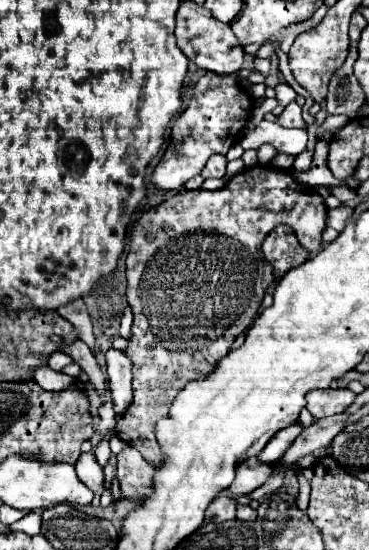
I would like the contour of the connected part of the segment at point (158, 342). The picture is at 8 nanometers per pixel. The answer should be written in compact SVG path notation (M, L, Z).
M255 165L255 167L247 167L239 175L231 177L223 189L217 189L217 191L181 191L181 193L165 199L161 205L145 211L141 215L141 219L133 225L131 245L129 245L129 255L127 255L127 283L129 283L129 287L127 287L127 301L129 301L129 307L133 309L133 327L131 327L133 339L131 339L129 349L125 351L133 359L133 403L125 411L123 419L117 423L117 435L125 443L129 443L131 447L135 447L151 465L161 467L161 447L159 447L157 437L155 437L157 419L163 419L165 415L169 415L169 407L171 407L173 399L177 397L177 393L189 381L199 379L199 377L205 377L205 375L209 375L213 371L213 367L229 353L229 349L235 343L235 339L241 333L245 333L251 327L253 319L257 317L257 309L259 309L259 305L263 301L263 295L269 289L269 285L275 281L273 267L261 255L261 243L263 243L265 235L271 231L271 227L281 225L281 223L293 227L293 231L299 237L299 243L305 245L305 249L309 253L317 253L321 249L321 233L327 227L327 207L323 203L323 197L319 197L319 193L313 187L309 187L309 185L303 187L291 175L291 171L279 169L275 165Z

